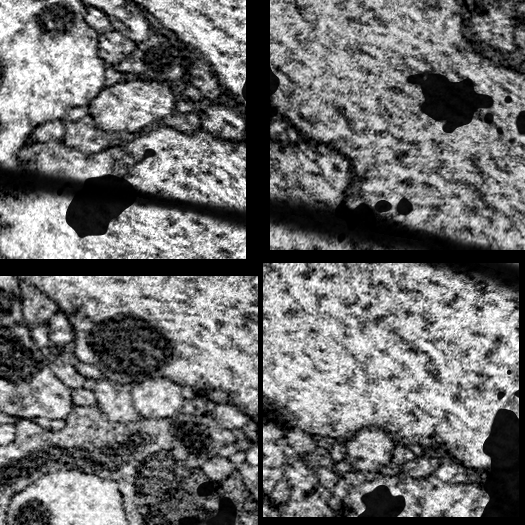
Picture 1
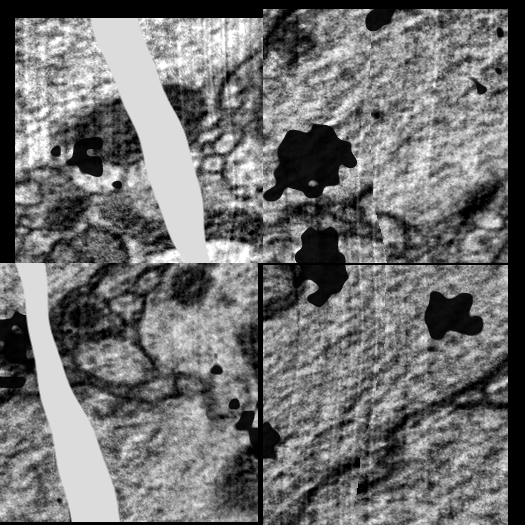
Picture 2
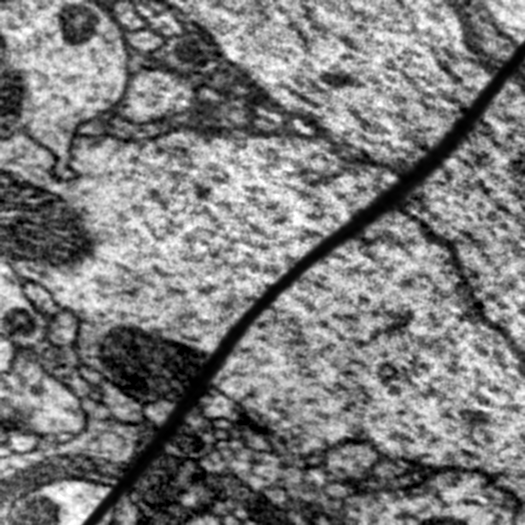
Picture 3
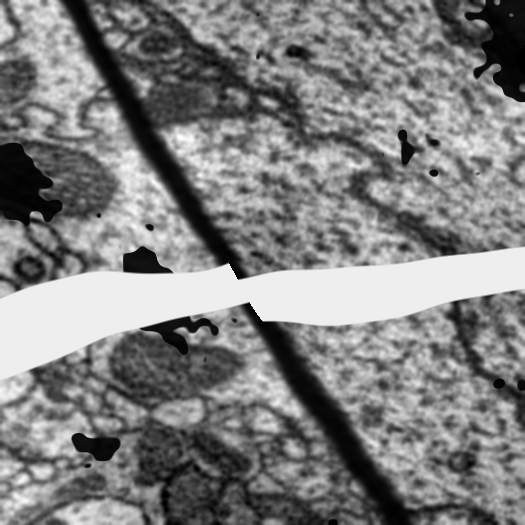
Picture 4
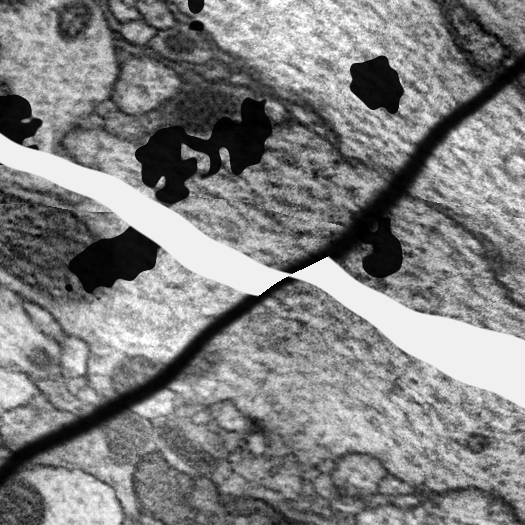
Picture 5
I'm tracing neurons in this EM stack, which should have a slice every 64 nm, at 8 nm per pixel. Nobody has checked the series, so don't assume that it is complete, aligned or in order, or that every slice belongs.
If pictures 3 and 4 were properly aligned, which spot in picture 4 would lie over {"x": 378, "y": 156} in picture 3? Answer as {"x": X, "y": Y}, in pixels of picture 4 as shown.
{"x": 339, "y": 125}

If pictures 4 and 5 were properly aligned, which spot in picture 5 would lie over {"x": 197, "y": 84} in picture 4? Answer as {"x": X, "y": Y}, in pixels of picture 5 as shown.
{"x": 226, "y": 89}

